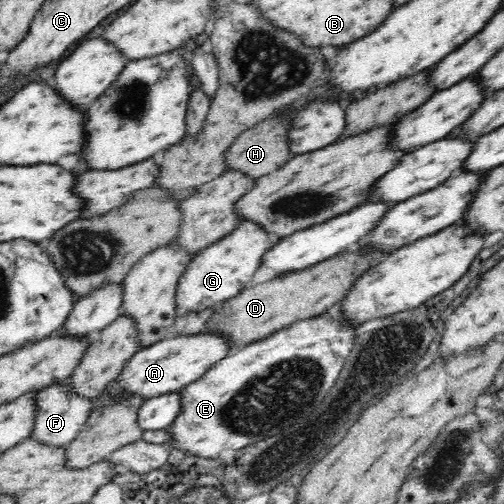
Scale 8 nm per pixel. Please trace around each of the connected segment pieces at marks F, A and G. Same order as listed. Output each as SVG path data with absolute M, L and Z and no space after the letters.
M65 382L56 383L48 388L42 389L36 392L34 396L34 426L30 430L28 438L38 441L40 445L46 447L64 447L70 444L78 432L85 427L88 420L90 410L94 406L94 399L86 399L76 395L76 393L70 393L66 387Z
M216 333L177 335L155 342L133 354L120 370L118 378L106 384L104 392L97 397L104 399L104 406L100 407L105 407L108 401L119 401L122 397L140 397L146 400L155 396L178 393L186 384L198 380L213 364L226 358L233 351L235 349L230 348L226 335Z
M244 221L230 234L194 254L176 285L176 292L174 292L176 312L178 314L200 312L214 307L218 302L234 298L247 286L252 285L254 272L260 267L264 252L272 248L275 241L277 239L268 236L260 225L252 221Z

